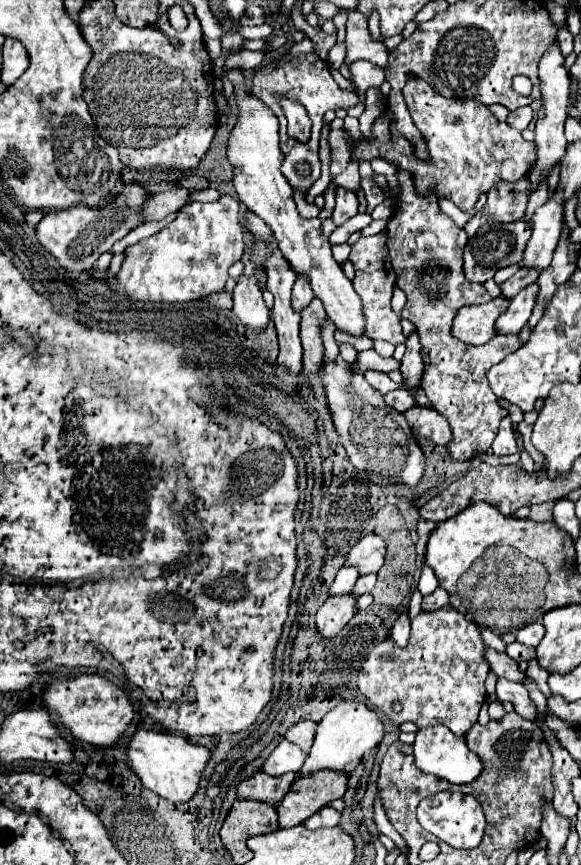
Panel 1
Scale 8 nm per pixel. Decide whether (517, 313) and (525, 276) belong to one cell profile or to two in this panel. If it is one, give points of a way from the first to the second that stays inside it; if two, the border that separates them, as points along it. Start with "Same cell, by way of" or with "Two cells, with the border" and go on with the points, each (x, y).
Two cells, with the border (510, 300), (527, 285), (536, 283)

